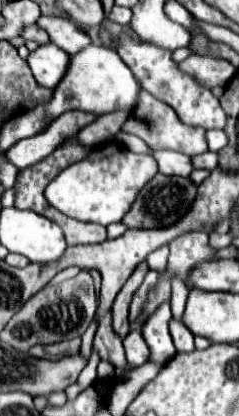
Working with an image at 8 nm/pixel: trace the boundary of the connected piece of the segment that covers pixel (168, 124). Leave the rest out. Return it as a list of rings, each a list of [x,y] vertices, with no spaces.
[[[147,91],[141,93],[141,101],[139,101],[137,109],[125,121],[123,131],[141,137],[151,149],[173,149],[173,151],[181,151],[181,153],[185,153],[189,157],[195,157],[195,155],[201,155],[201,153],[209,151],[203,127],[191,127],[191,125],[181,123],[177,113],[169,105],[165,105],[159,99],[155,99]]]

